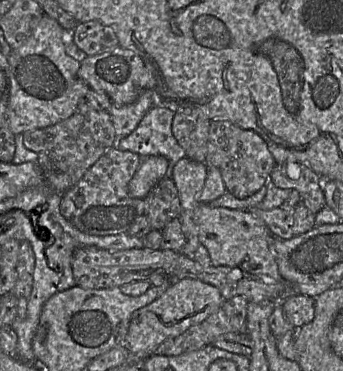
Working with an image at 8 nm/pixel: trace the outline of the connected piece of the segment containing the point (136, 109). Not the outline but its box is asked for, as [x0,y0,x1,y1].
[107,90,156,143]

